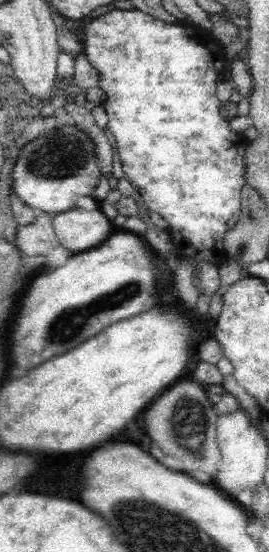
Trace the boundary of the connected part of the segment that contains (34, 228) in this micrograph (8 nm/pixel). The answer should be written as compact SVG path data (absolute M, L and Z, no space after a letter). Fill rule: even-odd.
M42 211L30 224L16 228L16 247L26 256L46 256L49 249L59 245L58 237L54 233L53 215Z

